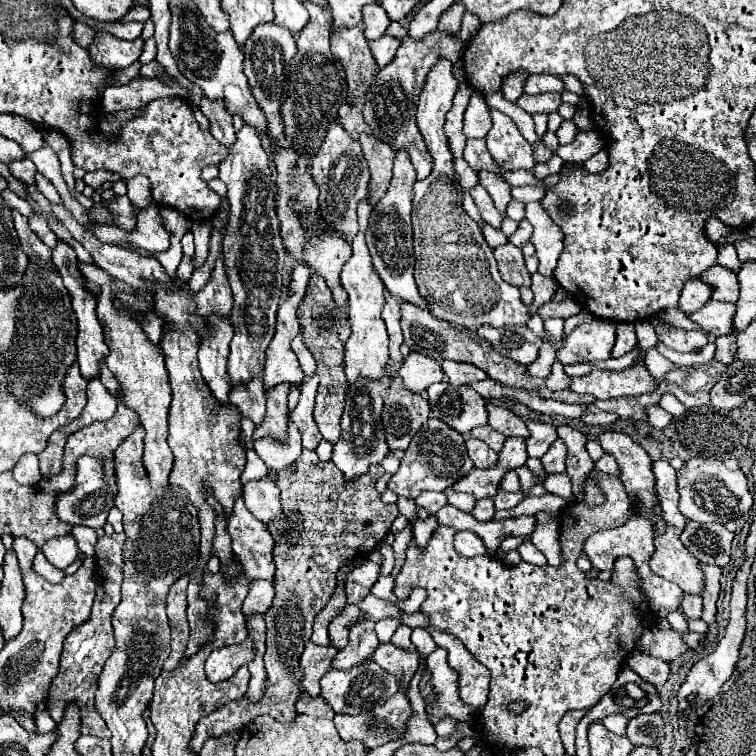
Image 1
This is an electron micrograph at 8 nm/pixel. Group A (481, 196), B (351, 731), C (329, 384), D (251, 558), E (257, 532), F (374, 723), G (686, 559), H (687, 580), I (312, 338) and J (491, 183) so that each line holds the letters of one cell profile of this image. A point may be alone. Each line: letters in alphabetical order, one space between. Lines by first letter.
A
B F
C I
D E
G H
J

